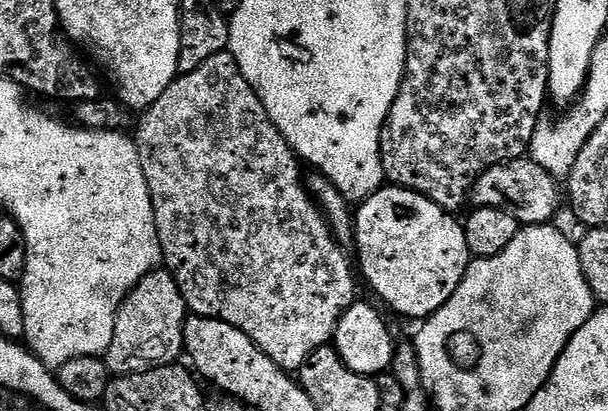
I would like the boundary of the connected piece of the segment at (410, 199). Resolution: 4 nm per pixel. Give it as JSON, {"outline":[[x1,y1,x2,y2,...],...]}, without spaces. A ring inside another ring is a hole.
{"outline":[[405,187,377,189,368,200,357,206,353,214,353,244,358,245,356,265,360,273,362,268,367,283,384,304,391,305,396,312,406,317,425,319,448,303,456,287,460,287,472,260,464,239,463,222,454,217,457,216,453,212,442,209,432,199]]}

